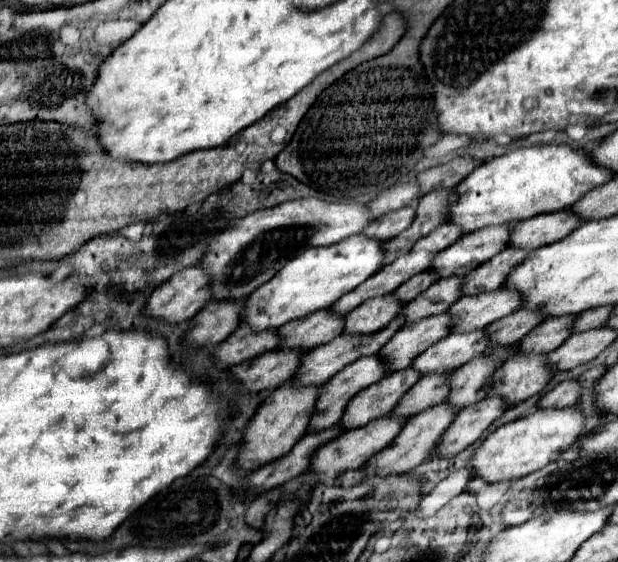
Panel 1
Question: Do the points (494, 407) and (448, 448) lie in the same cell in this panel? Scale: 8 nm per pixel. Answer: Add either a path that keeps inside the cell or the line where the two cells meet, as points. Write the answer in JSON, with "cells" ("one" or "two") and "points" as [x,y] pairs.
{"cells":"one","points":[[453,448]]}

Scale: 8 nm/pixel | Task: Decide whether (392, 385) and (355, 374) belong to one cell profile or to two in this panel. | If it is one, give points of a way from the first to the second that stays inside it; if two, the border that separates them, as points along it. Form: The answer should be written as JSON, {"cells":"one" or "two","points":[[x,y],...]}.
{"cells":"two","points":[[339,426],[350,399],[353,399],[354,395],[357,395],[360,391],[366,390],[366,387],[385,378],[389,371]]}

